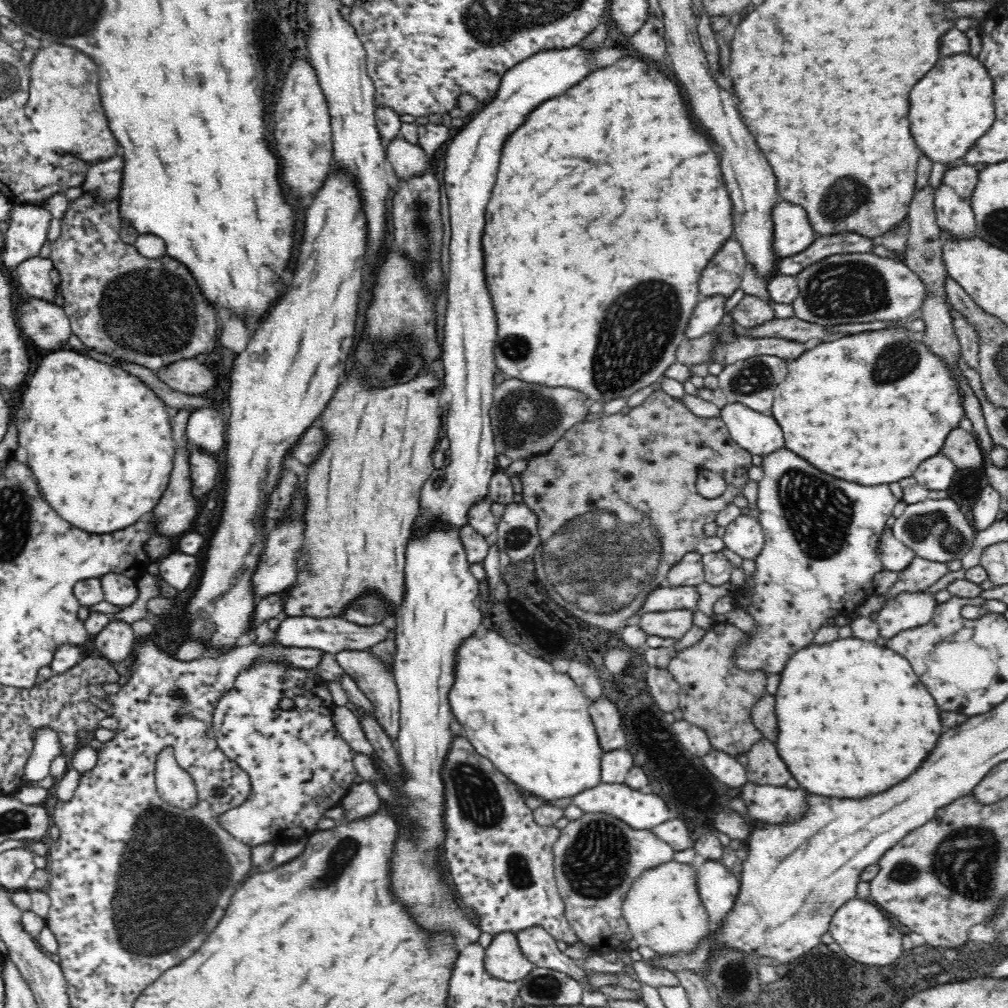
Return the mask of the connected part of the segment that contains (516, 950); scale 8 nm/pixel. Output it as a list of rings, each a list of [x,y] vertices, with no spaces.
[[[497,932],[486,948],[484,967],[492,976],[506,982],[517,982],[526,978],[536,967],[522,953],[516,933]]]

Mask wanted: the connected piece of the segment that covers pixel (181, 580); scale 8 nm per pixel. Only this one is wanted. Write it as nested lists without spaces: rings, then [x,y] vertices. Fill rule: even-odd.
[[[174,551],[162,557],[158,562],[164,580],[179,592],[190,586],[190,581],[198,566],[194,555],[190,556],[180,551]]]

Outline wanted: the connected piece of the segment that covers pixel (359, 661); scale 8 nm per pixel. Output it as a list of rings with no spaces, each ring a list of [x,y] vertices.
[[[344,650],[336,653],[334,656],[338,664],[342,666],[347,674],[355,681],[358,688],[370,699],[370,702],[375,708],[375,718],[377,722],[382,725],[386,734],[390,735],[390,739],[395,741],[400,728],[400,699],[393,667],[386,665],[382,659],[375,656],[375,654],[371,654],[370,651]]]

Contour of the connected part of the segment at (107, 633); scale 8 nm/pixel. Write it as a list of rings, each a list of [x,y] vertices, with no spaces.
[[[112,619],[95,634],[91,648],[96,655],[115,663],[131,654],[136,639],[132,623]]]

